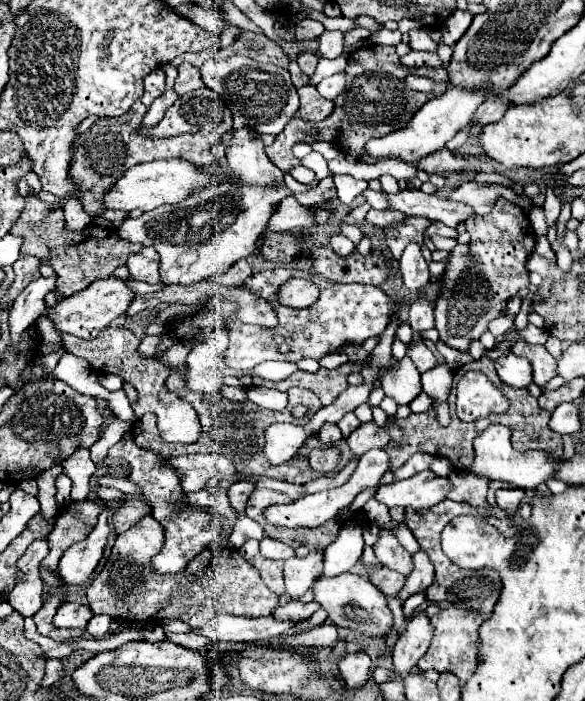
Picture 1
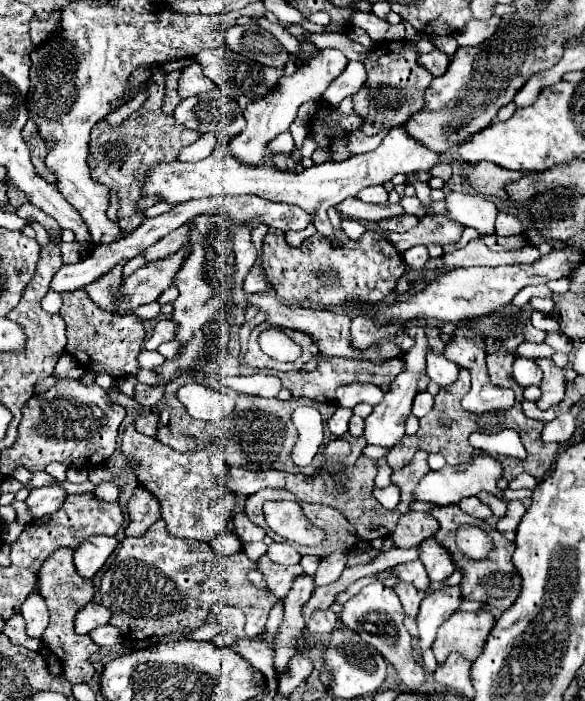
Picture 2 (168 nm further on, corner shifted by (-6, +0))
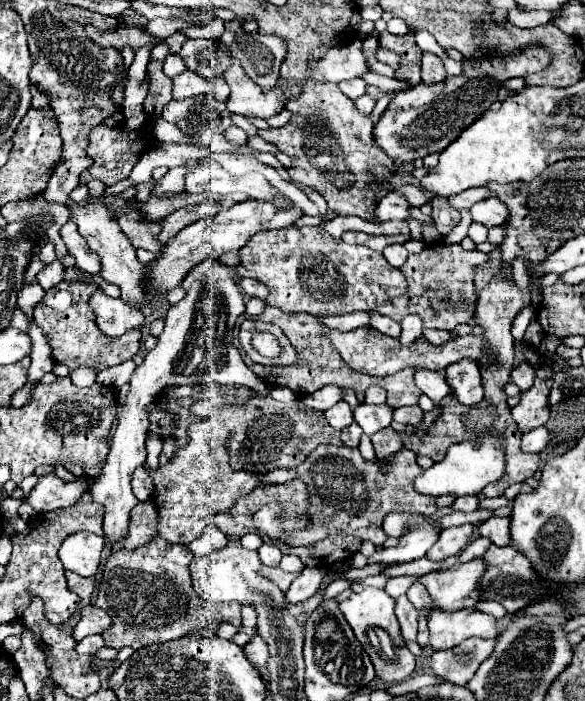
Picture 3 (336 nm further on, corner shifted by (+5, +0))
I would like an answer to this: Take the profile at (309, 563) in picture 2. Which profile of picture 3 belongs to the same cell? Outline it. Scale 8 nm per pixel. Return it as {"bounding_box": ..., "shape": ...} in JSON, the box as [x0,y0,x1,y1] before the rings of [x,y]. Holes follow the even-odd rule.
{"bounding_box":[280,555,305,572],"shape":[[[284,555],[280,567],[286,572],[301,572],[305,568],[301,560],[295,555]]]}

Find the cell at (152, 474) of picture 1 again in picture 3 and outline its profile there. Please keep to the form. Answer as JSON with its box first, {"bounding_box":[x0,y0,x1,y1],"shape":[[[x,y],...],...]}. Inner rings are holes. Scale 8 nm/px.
{"bounding_box":[149,418,263,546],"shape":[[[205,418],[205,420],[193,422],[189,426],[189,444],[185,448],[181,448],[169,464],[161,466],[155,472],[149,470],[149,474],[155,482],[155,492],[153,492],[151,500],[159,510],[159,526],[157,528],[159,528],[159,536],[163,540],[167,540],[171,544],[189,546],[203,532],[203,528],[213,520],[215,514],[229,510],[241,496],[245,496],[245,494],[253,492],[255,488],[263,486],[261,474],[253,474],[253,472],[245,472],[245,470],[235,472],[229,466],[229,452],[227,452],[229,436],[231,436],[231,432],[217,418]]]}

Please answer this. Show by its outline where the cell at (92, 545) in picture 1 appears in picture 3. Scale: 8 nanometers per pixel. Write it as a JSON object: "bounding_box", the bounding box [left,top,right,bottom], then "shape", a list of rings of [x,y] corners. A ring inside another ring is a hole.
{"bounding_box":[59,532,105,576],"shape":[[[91,532],[71,534],[59,548],[59,560],[67,570],[79,576],[95,576],[103,544],[105,544],[103,536]]]}

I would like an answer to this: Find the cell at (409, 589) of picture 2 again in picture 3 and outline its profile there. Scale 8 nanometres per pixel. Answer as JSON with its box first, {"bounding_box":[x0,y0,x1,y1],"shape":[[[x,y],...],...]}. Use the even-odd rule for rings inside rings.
{"bounding_box":[395,596,417,640],"shape":[[[407,596],[397,598],[395,614],[401,624],[401,634],[405,640],[417,640],[417,610],[413,604],[407,600]]]}

